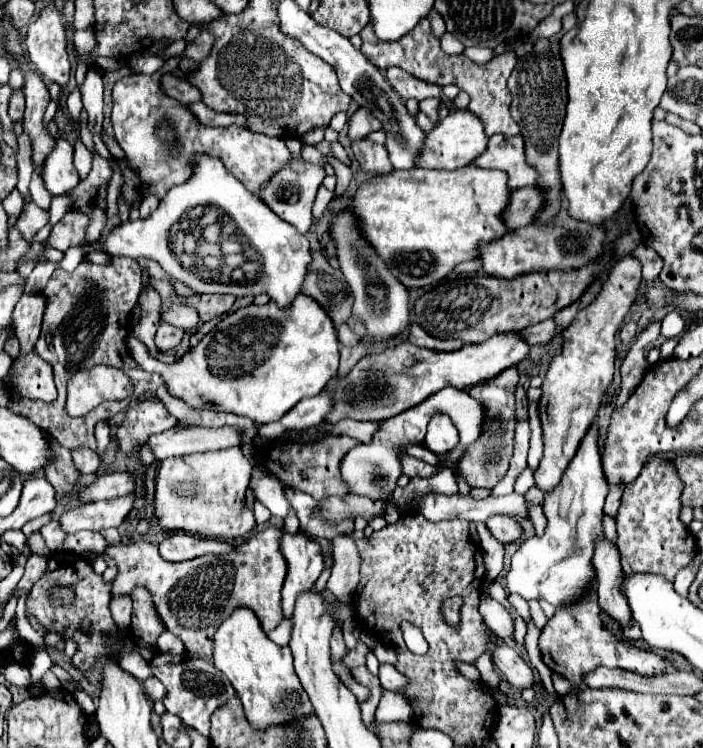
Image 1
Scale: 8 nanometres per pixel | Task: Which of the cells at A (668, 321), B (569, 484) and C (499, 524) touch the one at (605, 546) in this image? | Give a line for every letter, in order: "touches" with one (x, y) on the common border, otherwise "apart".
A: apart
B: touches (592, 556)
C: apart

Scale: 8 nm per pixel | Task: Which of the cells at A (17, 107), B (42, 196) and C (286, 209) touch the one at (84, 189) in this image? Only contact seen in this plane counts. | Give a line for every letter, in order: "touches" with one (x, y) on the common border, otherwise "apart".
A: apart
B: apart
C: apart

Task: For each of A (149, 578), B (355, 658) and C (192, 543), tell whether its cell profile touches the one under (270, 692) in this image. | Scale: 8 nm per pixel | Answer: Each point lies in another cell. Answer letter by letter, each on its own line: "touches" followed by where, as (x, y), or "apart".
A: touches (229, 616)
B: apart
C: apart

